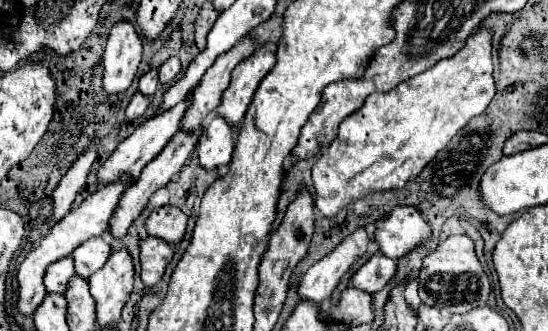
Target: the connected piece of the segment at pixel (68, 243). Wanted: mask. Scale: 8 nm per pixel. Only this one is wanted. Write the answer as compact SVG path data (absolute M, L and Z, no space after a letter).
M123 173L123 177L119 177L117 181L113 181L113 183L109 183L109 185L103 185L101 189L93 191L91 195L87 195L87 197L83 199L83 203L81 203L77 209L69 211L69 213L63 217L63 221L57 221L57 223L47 231L47 235L45 235L45 237L41 239L41 243L27 255L27 259L21 263L21 267L19 267L19 271L17 271L17 281L19 281L19 303L17 303L17 307L19 307L19 311L21 311L23 315L35 313L35 309L43 303L43 299L45 299L45 295L47 295L47 289L45 289L45 285L43 285L45 269L47 269L51 263L55 263L55 261L59 261L59 259L63 259L63 257L73 255L73 251L75 251L83 241L87 241L87 239L91 239L91 237L101 237L101 235L107 231L107 225L109 225L109 221L111 221L111 217L113 217L113 213L115 213L115 209L117 209L117 205L119 205L121 195L123 195L133 183L135 183L135 179L133 179L129 173Z

